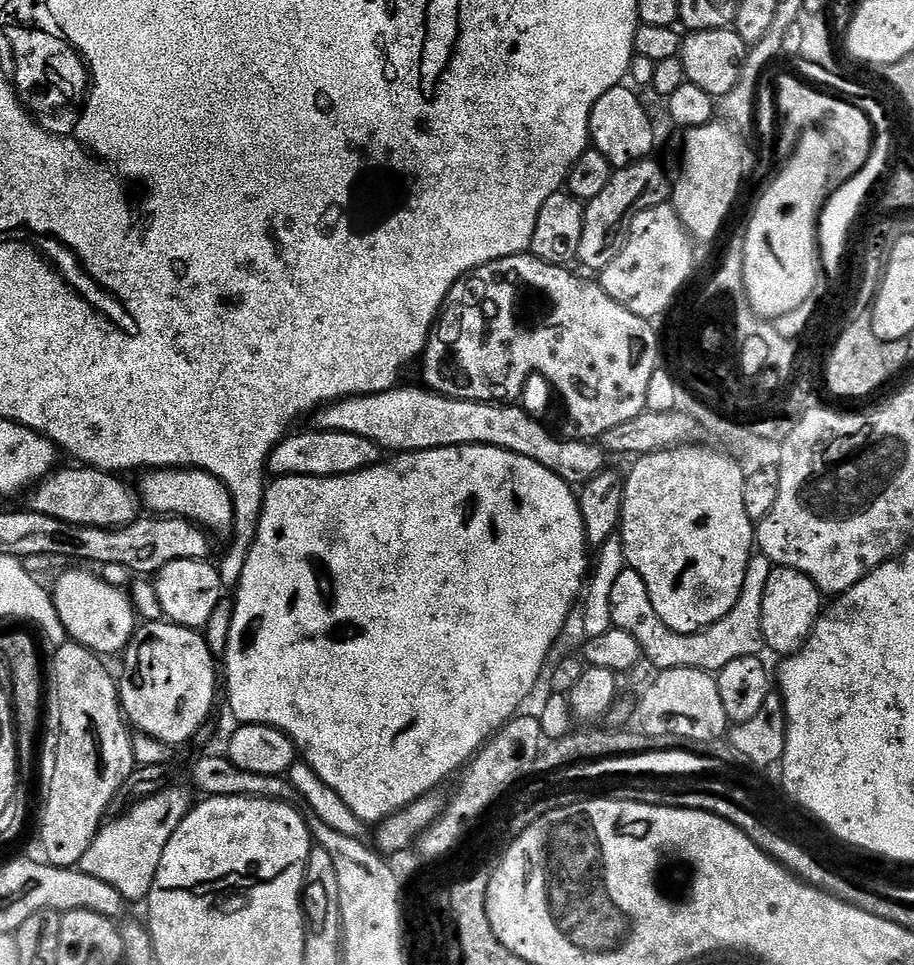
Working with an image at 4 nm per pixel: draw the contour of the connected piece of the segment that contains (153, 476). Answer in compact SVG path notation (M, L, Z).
M157 468L143 473L138 496L149 513L161 516L185 516L213 533L224 532L233 527L232 495L228 487L201 468Z

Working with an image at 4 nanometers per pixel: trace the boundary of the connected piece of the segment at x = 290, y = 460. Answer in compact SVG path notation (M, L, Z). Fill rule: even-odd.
M300 432L289 434L274 446L268 455L267 471L273 477L281 476L345 476L361 472L381 463L382 450L370 438L362 438L358 434L345 432Z

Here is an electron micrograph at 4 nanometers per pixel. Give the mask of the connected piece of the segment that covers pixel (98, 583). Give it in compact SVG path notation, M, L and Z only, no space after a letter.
M80 566L72 568L59 576L50 594L63 631L66 630L75 643L91 649L97 655L123 653L138 624L129 593L110 586L91 569L82 570Z

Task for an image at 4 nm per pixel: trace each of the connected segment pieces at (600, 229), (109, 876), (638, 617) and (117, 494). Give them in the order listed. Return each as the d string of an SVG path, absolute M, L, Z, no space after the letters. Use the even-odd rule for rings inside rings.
M656 158L639 160L637 164L629 164L626 168L616 168L606 188L593 200L587 201L582 242L578 246L579 263L584 263L588 268L596 268L595 270L610 266L610 262L614 262L616 257L616 247L621 243L632 219L642 210L653 208L655 204L669 203L672 185L673 181L670 176L668 180L663 166Z
M165 787L163 792L152 792L145 800L137 799L125 816L109 819L97 832L90 850L82 854L78 865L80 871L114 886L125 902L147 901L154 886L154 874L158 874L158 862L162 862L162 850L166 850L166 842L170 842L174 830L178 830L194 806L194 800L182 789L172 787Z
M763 554L753 555L746 570L746 582L742 586L742 594L738 594L738 602L734 602L734 610L726 614L709 628L700 632L682 633L670 630L662 618L654 610L650 602L650 594L646 590L646 582L642 582L642 574L625 566L622 574L614 582L614 590L610 590L610 614L612 623L617 628L626 630L638 642L645 661L656 667L665 668L697 668L703 672L718 674L730 662L746 656L760 656L764 648L762 638L762 594L766 594L766 582L770 582L773 562Z
M75 466L57 467L44 479L37 482L27 493L27 511L46 514L50 518L62 518L62 522L94 526L95 528L122 528L137 519L138 496L123 484L119 475L106 472L102 468Z

